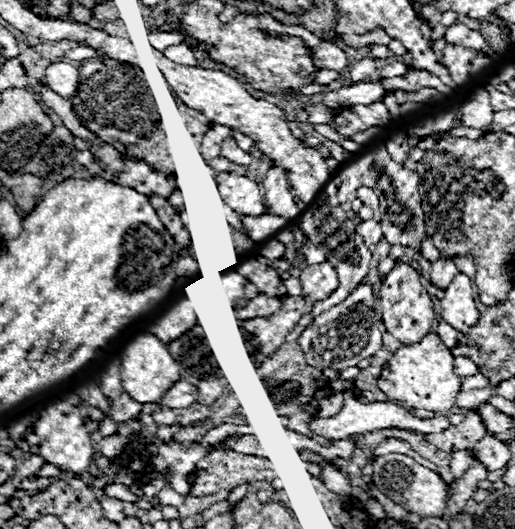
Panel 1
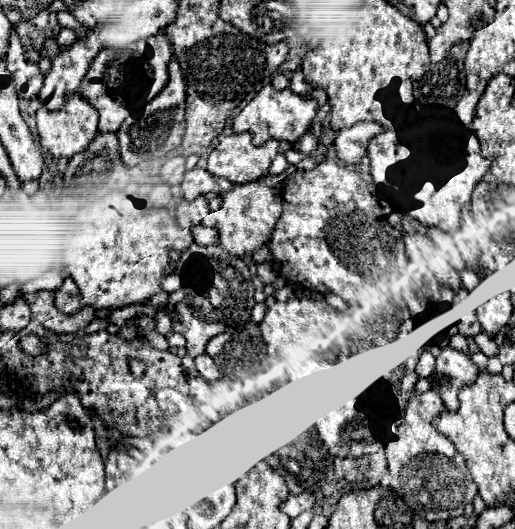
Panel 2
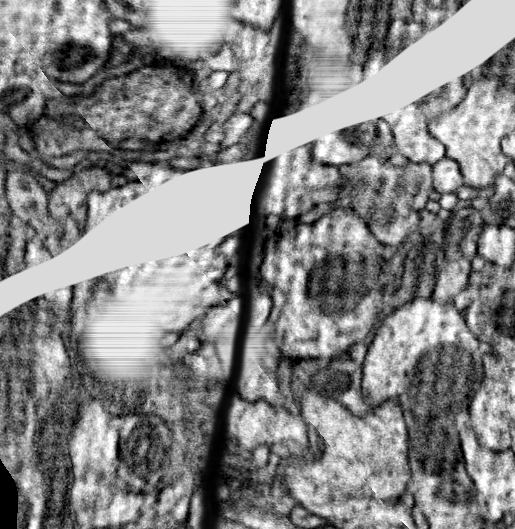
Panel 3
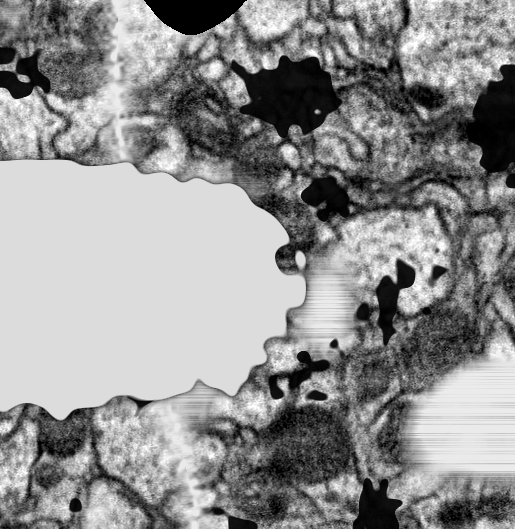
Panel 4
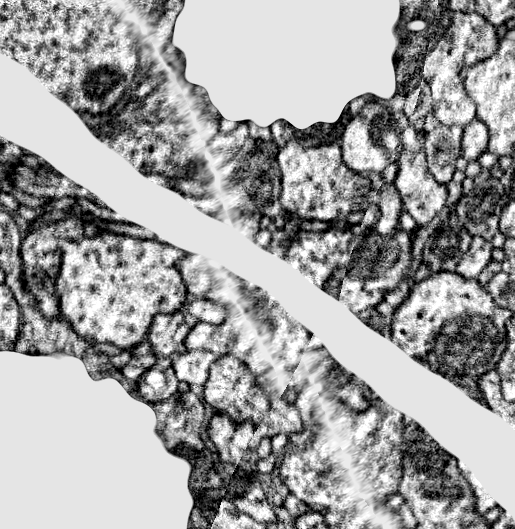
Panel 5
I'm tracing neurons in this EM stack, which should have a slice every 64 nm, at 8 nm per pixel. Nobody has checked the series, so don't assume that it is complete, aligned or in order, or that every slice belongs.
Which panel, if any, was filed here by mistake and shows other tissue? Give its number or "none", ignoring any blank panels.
1

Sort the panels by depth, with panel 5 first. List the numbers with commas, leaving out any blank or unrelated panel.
5, 3, 4, 2

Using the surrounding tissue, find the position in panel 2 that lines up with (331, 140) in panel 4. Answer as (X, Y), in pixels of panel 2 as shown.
(165, 379)

